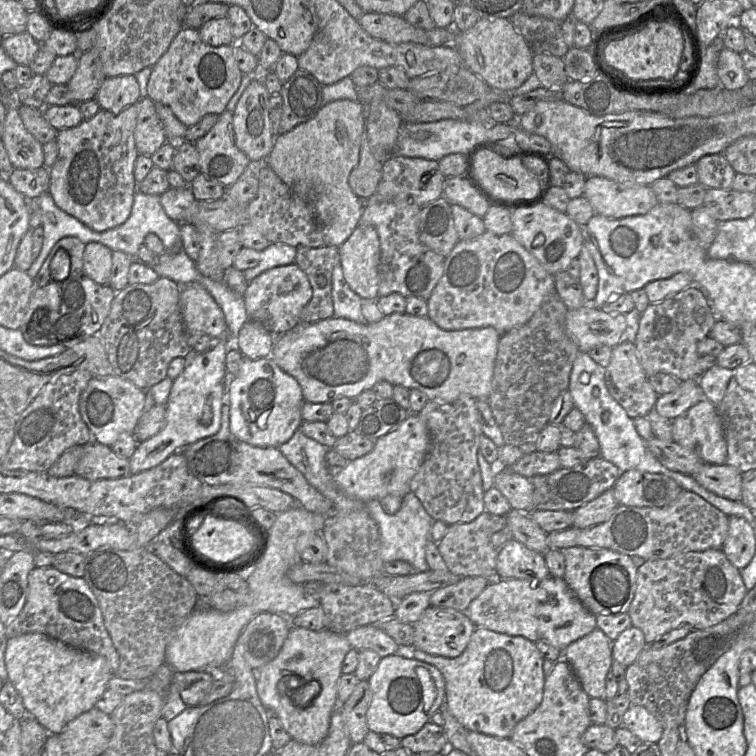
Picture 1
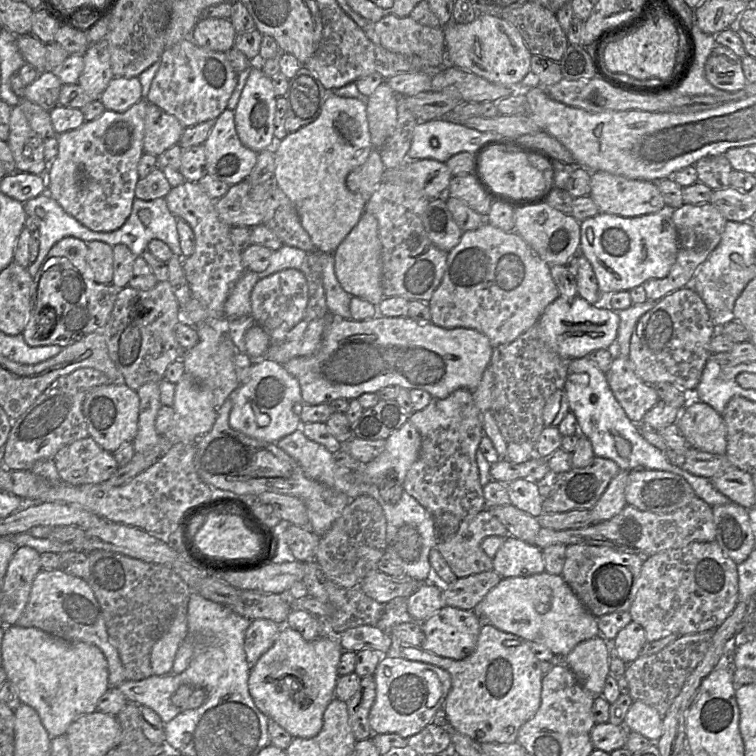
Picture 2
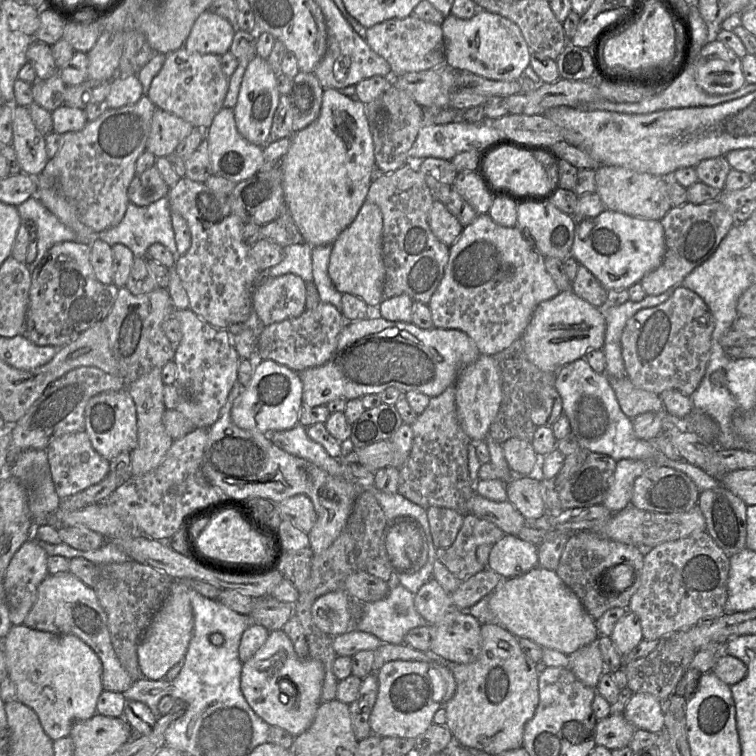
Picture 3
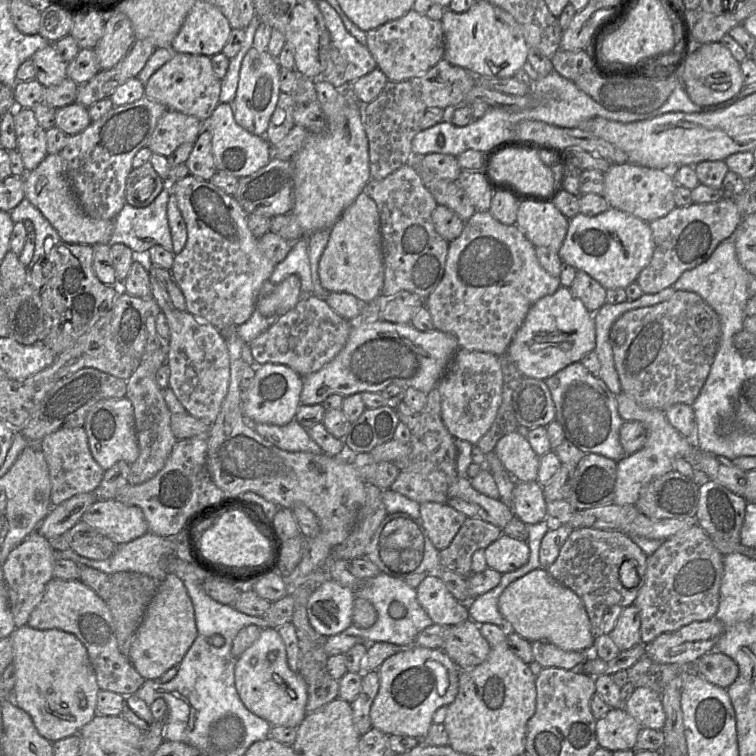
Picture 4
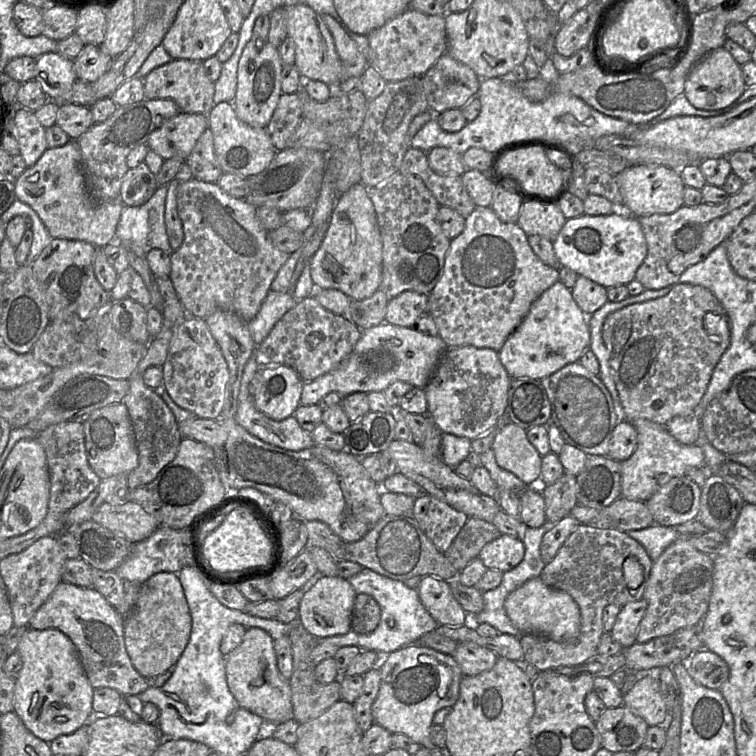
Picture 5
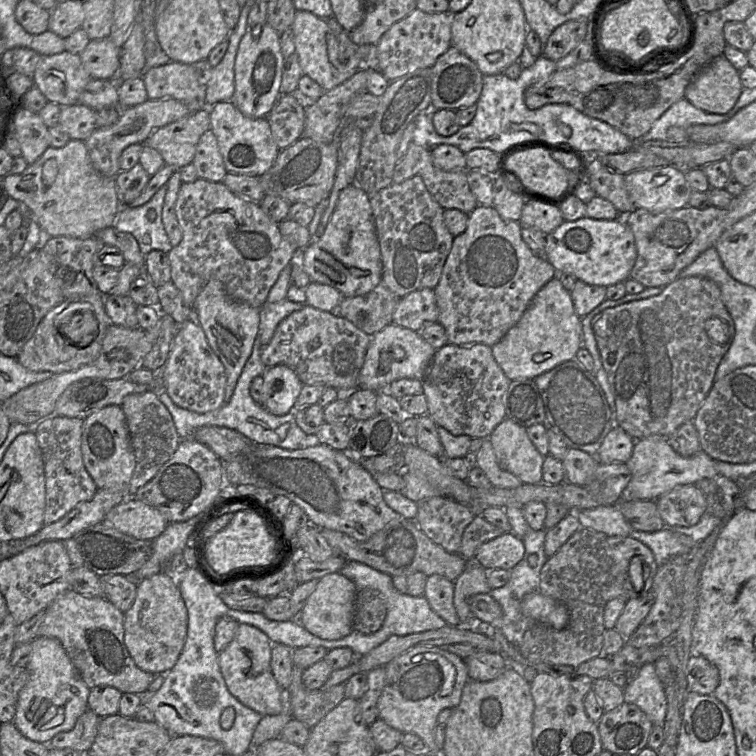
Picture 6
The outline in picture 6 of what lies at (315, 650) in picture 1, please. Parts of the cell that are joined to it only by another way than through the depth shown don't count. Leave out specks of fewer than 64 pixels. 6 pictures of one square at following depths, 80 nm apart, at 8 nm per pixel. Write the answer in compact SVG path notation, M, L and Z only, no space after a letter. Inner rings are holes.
M240 623L234 639L218 653L218 663L221 674L229 692L243 705L261 715L277 715L286 709L286 691L282 690L271 671L272 643L268 636L260 629Z

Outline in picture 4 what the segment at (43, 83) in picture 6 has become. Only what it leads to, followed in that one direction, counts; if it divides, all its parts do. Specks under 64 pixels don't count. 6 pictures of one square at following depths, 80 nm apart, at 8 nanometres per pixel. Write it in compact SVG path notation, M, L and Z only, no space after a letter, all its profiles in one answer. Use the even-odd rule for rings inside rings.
M54 44L36 51L31 59L36 67L35 79L43 87L59 84L67 77L68 63L58 54Z

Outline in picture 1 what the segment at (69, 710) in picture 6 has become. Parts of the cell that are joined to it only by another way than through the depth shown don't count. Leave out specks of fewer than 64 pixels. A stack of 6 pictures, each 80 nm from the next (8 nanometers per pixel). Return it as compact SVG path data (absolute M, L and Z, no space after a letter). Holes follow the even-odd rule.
M42 633L9 638L4 659L7 681L21 695L27 715L34 717L51 734L58 735L70 721L95 707L112 677L103 656L71 647Z

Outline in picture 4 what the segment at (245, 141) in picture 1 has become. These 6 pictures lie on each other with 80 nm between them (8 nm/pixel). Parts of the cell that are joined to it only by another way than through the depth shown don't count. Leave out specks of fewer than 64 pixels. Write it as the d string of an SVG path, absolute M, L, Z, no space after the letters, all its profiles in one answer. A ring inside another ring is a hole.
M254 47L249 49L242 60L236 95L230 104L237 124L254 135L265 136L281 92L279 76L280 66L277 58L271 56L268 51L258 53Z

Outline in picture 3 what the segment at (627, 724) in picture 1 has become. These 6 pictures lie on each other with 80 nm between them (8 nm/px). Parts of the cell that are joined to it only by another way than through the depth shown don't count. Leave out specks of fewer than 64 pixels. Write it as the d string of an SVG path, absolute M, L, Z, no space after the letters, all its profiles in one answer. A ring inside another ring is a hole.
M635 693L627 703L623 715L636 729L652 733L664 731L664 705L652 694Z

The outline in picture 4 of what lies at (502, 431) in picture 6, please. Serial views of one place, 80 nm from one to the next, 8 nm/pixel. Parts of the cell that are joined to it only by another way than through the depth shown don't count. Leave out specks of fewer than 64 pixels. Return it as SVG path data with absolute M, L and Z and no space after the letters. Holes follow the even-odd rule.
M512 432L505 435L497 442L494 452L516 481L537 481L540 456L533 450L526 434Z

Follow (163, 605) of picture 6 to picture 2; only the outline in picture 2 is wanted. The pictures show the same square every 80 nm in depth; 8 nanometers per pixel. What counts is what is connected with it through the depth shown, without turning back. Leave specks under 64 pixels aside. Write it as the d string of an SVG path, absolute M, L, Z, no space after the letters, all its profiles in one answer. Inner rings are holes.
M180 609L167 630L154 644L151 651L151 668L153 675L171 673L176 653L182 642L188 637L187 612Z

